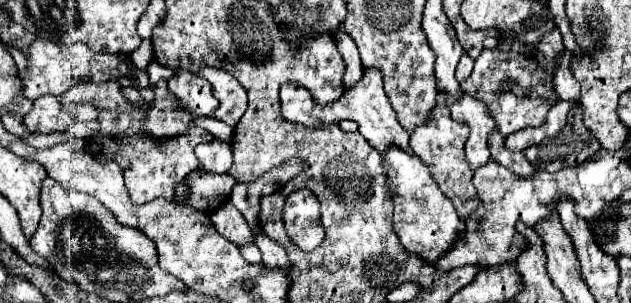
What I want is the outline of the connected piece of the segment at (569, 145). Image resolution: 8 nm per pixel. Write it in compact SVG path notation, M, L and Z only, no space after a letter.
M575 103L565 127L553 137L535 147L525 149L527 159L535 165L537 171L559 171L565 167L581 165L587 157L593 157L601 151L601 145L591 137L591 131L583 125L581 105Z

